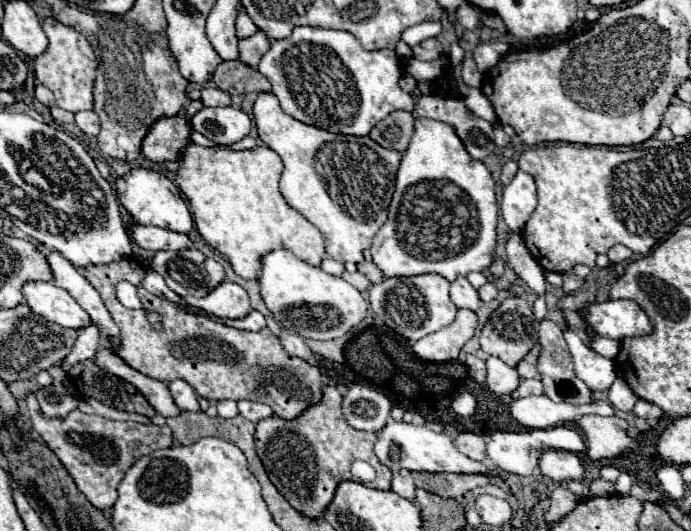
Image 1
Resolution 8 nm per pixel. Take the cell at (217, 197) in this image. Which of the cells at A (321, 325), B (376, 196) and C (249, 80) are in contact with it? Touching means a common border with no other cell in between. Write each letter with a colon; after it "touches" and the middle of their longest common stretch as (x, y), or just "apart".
A: touches (289, 252)
B: touches (289, 204)
C: apart

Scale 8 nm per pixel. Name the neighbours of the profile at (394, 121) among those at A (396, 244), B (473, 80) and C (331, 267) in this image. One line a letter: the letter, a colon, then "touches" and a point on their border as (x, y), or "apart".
A: touches (411, 137)
B: apart
C: apart

